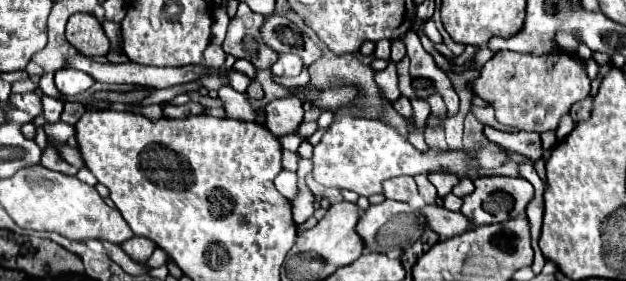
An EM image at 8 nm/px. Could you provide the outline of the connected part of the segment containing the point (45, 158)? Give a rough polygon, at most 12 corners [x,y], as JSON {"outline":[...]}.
{"outline":[[50,145],[40,163],[52,171],[75,176],[77,168],[62,161]]}

